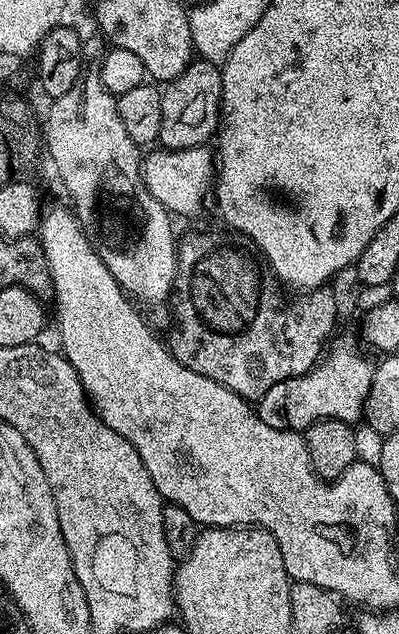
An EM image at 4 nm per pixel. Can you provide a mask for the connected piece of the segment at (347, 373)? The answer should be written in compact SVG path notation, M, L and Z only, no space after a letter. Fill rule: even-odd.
M333 348L304 376L277 382L277 386L259 397L257 411L266 424L274 428L305 430L321 418L340 420L352 426L363 420L363 403L367 401L369 386L373 382L375 364L362 360L355 348Z

